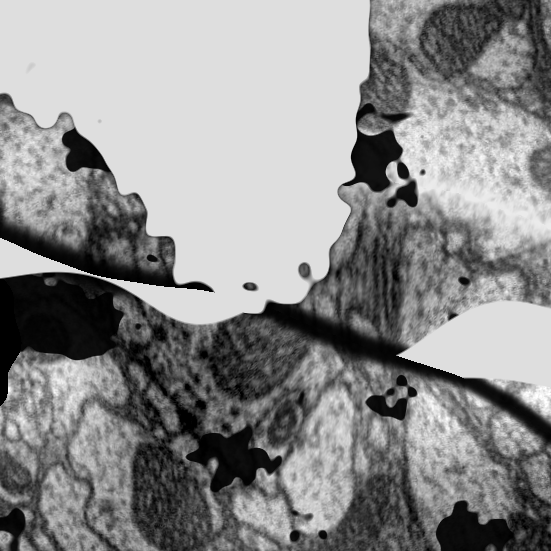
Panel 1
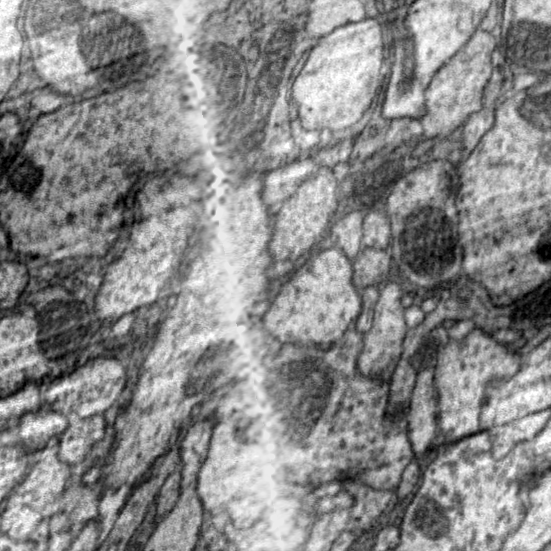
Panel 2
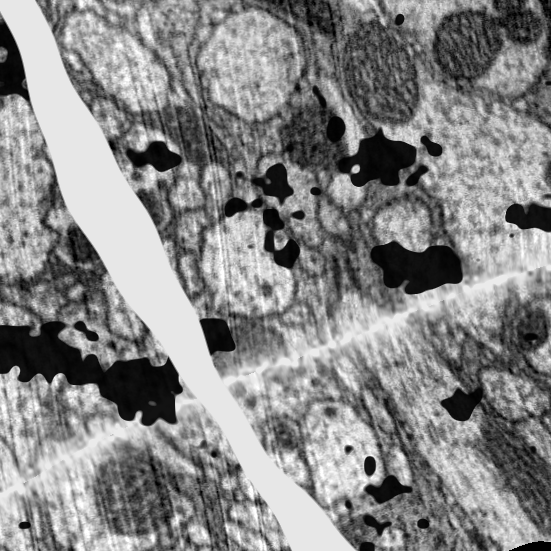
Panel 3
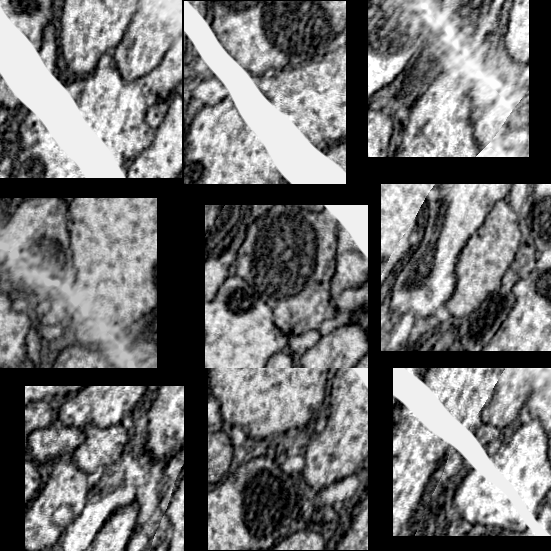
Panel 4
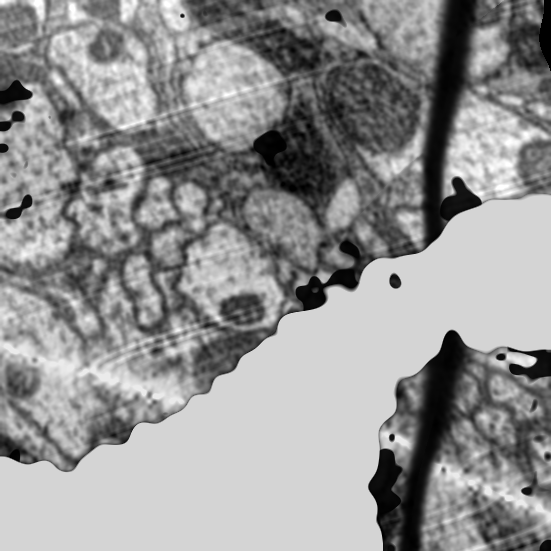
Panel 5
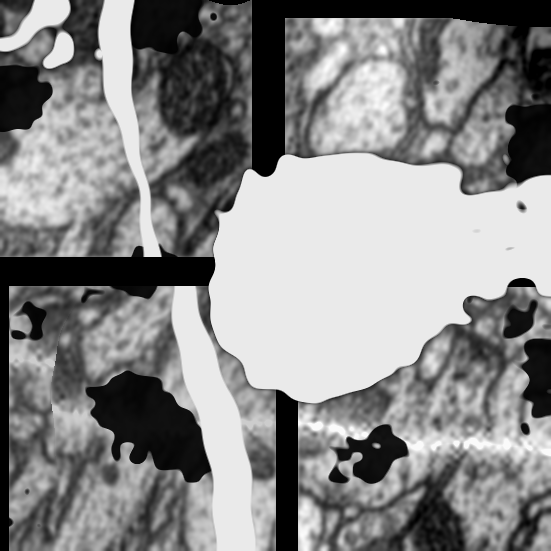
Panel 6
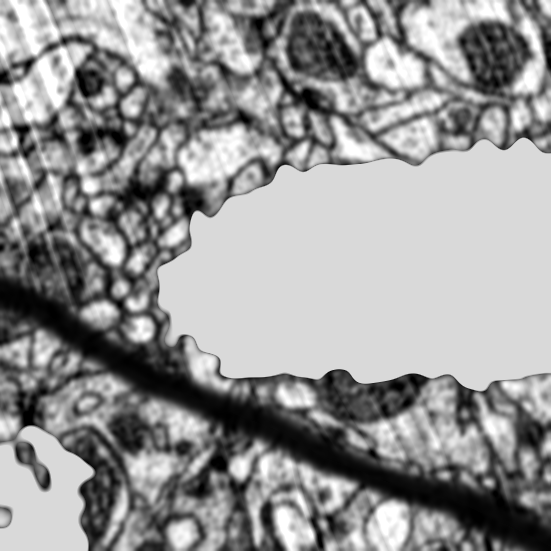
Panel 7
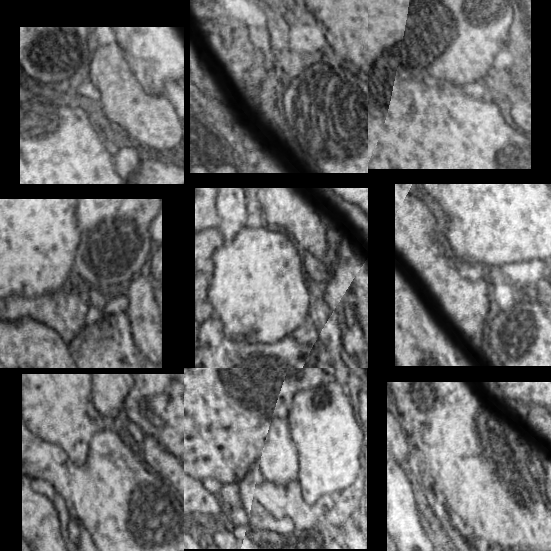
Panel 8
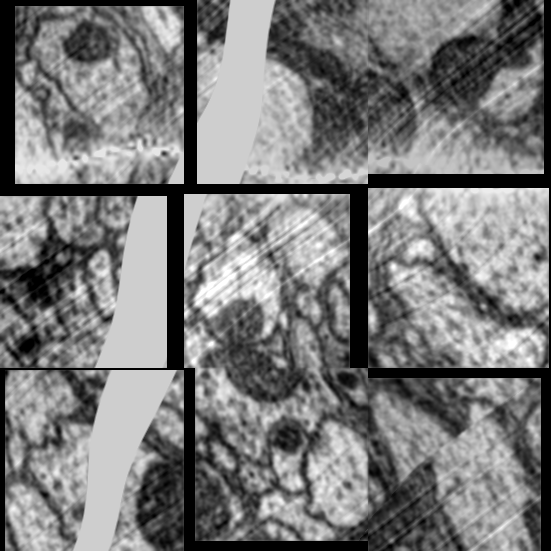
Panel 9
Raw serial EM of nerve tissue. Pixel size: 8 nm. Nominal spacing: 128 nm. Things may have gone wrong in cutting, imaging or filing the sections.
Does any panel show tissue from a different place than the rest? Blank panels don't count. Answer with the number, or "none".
7

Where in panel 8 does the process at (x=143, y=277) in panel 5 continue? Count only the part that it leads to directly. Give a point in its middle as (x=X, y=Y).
(x=142, y=311)

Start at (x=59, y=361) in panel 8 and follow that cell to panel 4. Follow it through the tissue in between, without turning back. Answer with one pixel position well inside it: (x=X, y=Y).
(x=99, y=6)

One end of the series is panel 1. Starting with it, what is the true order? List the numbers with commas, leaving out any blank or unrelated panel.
1, 9, 5, 3, 8, 6, 2, 4

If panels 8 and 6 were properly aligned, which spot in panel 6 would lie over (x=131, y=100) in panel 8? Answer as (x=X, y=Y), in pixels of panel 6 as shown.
(x=487, y=114)

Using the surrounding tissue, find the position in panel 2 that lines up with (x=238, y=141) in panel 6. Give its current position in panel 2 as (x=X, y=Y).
(x=250, y=145)

